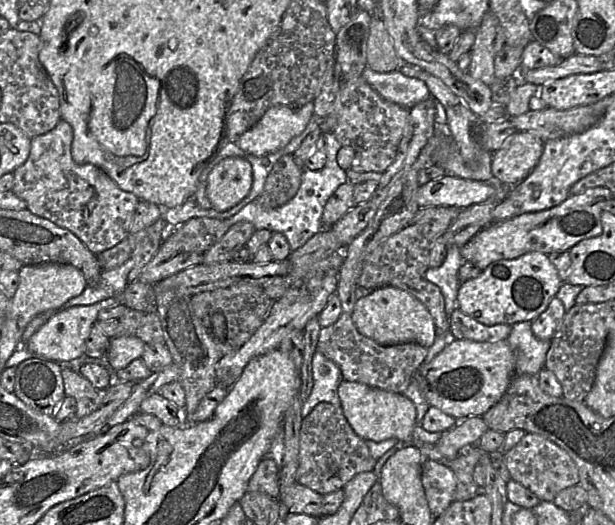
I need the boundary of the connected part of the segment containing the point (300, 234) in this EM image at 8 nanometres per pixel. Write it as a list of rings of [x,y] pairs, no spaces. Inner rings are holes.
[[[313,115],[305,129],[298,136],[295,136],[285,147],[264,157],[256,157],[248,154],[241,150],[236,143],[227,142],[212,161],[202,170],[198,179],[197,189],[189,200],[192,200],[203,209],[211,209],[212,205],[206,195],[206,182],[209,173],[215,165],[225,158],[243,158],[252,166],[253,181],[249,194],[233,208],[224,212],[217,211],[218,218],[229,219],[229,225],[234,225],[238,222],[250,222],[254,225],[256,230],[266,229],[271,232],[282,233],[287,239],[290,249],[292,251],[297,250],[322,229],[322,214],[327,200],[340,185],[348,181],[346,171],[337,163],[336,156],[342,146],[333,133],[324,133],[321,131],[321,137],[325,142],[326,163],[322,169],[317,171],[306,168],[303,169],[301,185],[294,198],[286,204],[273,209],[264,208],[256,199],[263,192],[266,178],[274,164],[284,155],[292,155],[299,148],[305,137],[318,129],[319,119]]]

